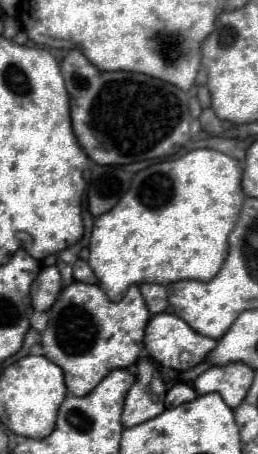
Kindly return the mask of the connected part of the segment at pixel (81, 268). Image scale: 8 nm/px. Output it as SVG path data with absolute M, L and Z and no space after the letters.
M78 259L74 263L74 279L76 281L82 281L82 283L96 283L96 277L94 277L94 271L88 267L86 261Z

